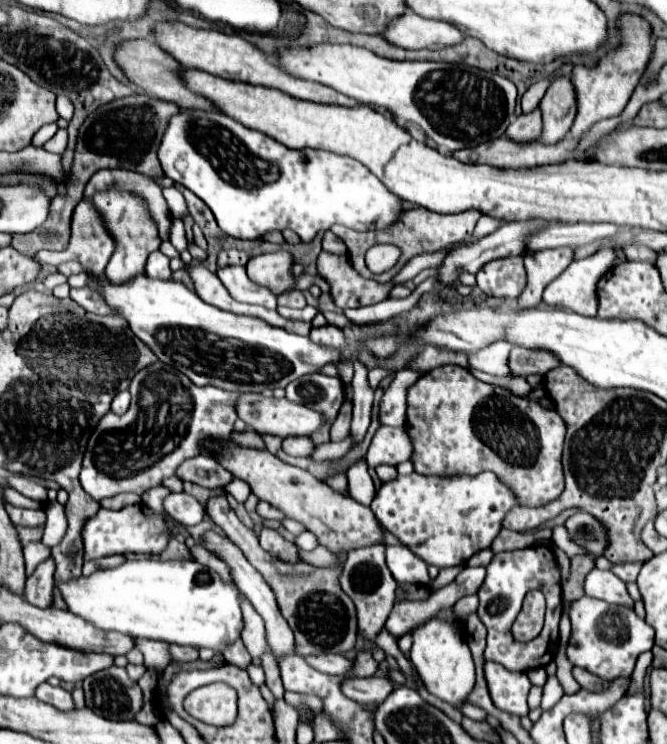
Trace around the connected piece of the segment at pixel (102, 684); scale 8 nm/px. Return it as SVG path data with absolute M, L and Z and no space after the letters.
M111 665L99 673L93 673L83 681L87 707L105 717L129 721L143 705L143 695L137 683L133 683L125 669Z

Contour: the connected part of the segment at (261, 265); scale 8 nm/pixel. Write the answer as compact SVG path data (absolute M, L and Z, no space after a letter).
M287 251L257 255L247 263L247 275L251 281L271 289L275 295L293 287L293 275L289 273L293 257Z

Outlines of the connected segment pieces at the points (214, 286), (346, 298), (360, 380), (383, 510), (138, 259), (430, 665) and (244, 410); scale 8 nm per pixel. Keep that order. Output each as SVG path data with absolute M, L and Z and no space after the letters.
M197 265L197 267L189 267L189 273L195 281L195 291L197 295L213 305L213 307L219 307L223 311L231 311L235 315L251 315L251 317L261 317L263 321L271 323L271 325L277 325L277 327L283 327L291 333L297 333L297 335L307 335L311 331L311 323L305 323L305 321L291 321L291 319L283 319L277 311L269 311L261 305L247 305L247 303L237 303L229 291L223 287L223 283L219 281L219 277L211 271L207 271L203 265Z
M321 251L317 257L317 273L329 283L333 303L339 309L347 307L365 307L385 301L389 291L395 287L393 283L377 283L361 277L347 255L333 255Z
M355 361L355 377L353 377L353 383L351 383L353 417L351 417L351 433L349 433L355 441L355 445L359 445L363 441L363 437L369 429L369 423L371 423L371 409L373 409L375 391L369 385L367 371L369 369L365 367L365 363Z
M489 471L475 477L425 477L411 473L383 483L371 503L371 511L409 551L427 565L441 569L463 565L469 557L487 549L501 531L505 513L515 505L517 497Z
M117 187L107 189L107 191L97 191L91 197L91 203L99 211L99 215L105 223L105 229L109 229L109 235L115 241L115 251L105 269L107 279L111 283L125 283L131 277L135 277L137 273L145 273L143 269L145 269L145 261L147 261L149 253L157 251L161 245L161 237L159 237L159 231L157 231L157 225L155 225L151 213L149 213L147 203L139 195L117 189Z
M435 617L433 621L419 625L413 633L411 661L419 673L419 679L431 695L453 707L459 707L467 701L475 685L475 667L469 647L465 645L465 637L455 629L451 621L441 621L439 617Z
M241 393L235 399L235 411L239 419L243 419L253 431L265 435L273 433L279 437L299 437L299 435L309 435L321 425L321 415L313 409L307 409L305 405L291 403L289 399L275 399L275 397L263 397L259 393Z

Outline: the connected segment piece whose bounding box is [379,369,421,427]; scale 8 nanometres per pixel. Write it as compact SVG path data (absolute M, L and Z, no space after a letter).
M413 369L397 371L395 379L383 393L383 401L379 401L379 425L387 427L403 427L405 425L405 397L407 389L421 377L421 373Z

